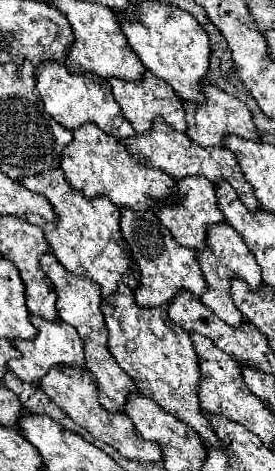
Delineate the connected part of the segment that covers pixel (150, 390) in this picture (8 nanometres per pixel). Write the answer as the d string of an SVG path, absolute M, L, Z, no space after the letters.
M119 287L115 295L109 295L109 299L101 303L101 311L109 329L109 353L123 371L133 377L139 393L155 401L179 421L187 423L201 437L207 449L219 449L219 439L199 407L199 357L189 333L177 327L165 309L157 307L153 311L145 311L143 307L137 307L129 287Z

